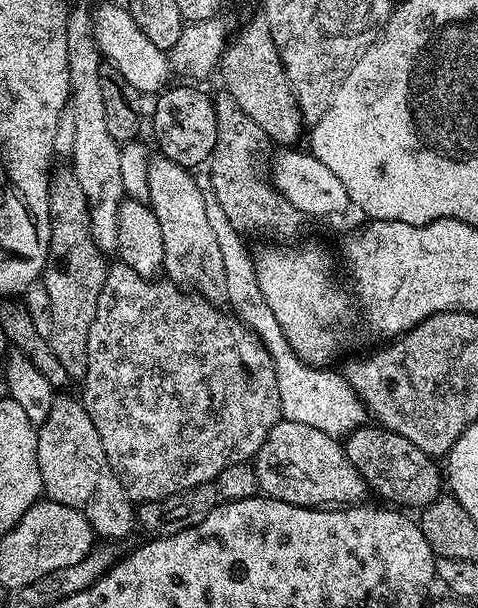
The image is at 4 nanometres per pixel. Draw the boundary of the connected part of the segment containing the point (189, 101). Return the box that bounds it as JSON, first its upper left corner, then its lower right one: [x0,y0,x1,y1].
[154,83,218,171]

